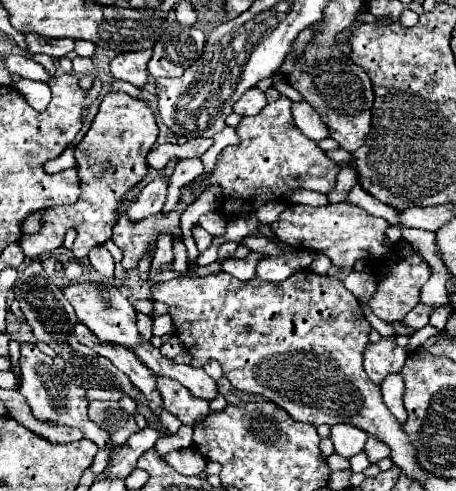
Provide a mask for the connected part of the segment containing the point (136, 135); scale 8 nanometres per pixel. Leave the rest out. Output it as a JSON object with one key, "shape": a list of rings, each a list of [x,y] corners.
{"shape":[[[108,93],[94,117],[88,133],[82,143],[74,147],[74,155],[78,161],[78,175],[82,179],[82,199],[74,205],[50,207],[46,211],[46,219],[42,223],[42,231],[34,237],[22,237],[18,245],[24,251],[24,257],[34,259],[42,253],[54,251],[62,245],[64,233],[74,227],[78,231],[74,241],[74,257],[88,257],[90,249],[102,245],[112,235],[112,227],[118,219],[116,209],[122,197],[132,189],[138,181],[144,179],[148,171],[146,155],[156,143],[158,125],[150,103],[144,99],[134,99],[126,93]]]}

